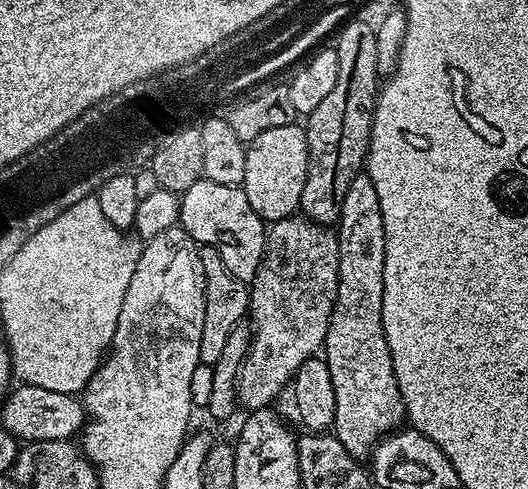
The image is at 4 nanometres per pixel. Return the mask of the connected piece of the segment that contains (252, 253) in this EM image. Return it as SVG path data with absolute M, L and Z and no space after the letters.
M201 178L182 193L179 202L179 227L186 229L197 244L218 250L218 258L222 258L226 270L230 270L234 278L251 282L262 262L266 224L254 214L254 206L250 206L243 187L222 186L222 182Z

